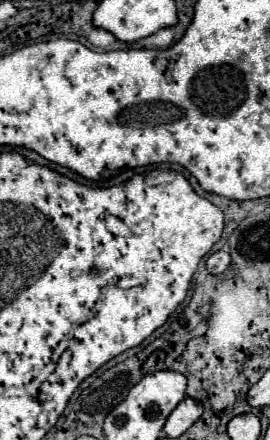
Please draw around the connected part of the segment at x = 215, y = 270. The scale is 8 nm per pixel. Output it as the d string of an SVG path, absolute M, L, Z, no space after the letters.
M216 251L216 253L212 253L212 255L208 257L206 265L208 265L208 271L210 271L212 275L224 273L224 271L228 269L228 265L230 265L230 255L228 255L226 251Z

